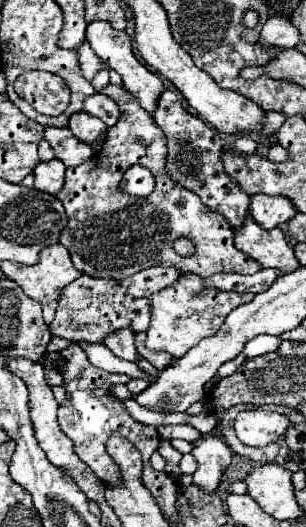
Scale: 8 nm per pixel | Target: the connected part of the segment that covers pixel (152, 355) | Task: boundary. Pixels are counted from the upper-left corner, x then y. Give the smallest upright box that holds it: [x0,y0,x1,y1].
[136,332,174,370]

